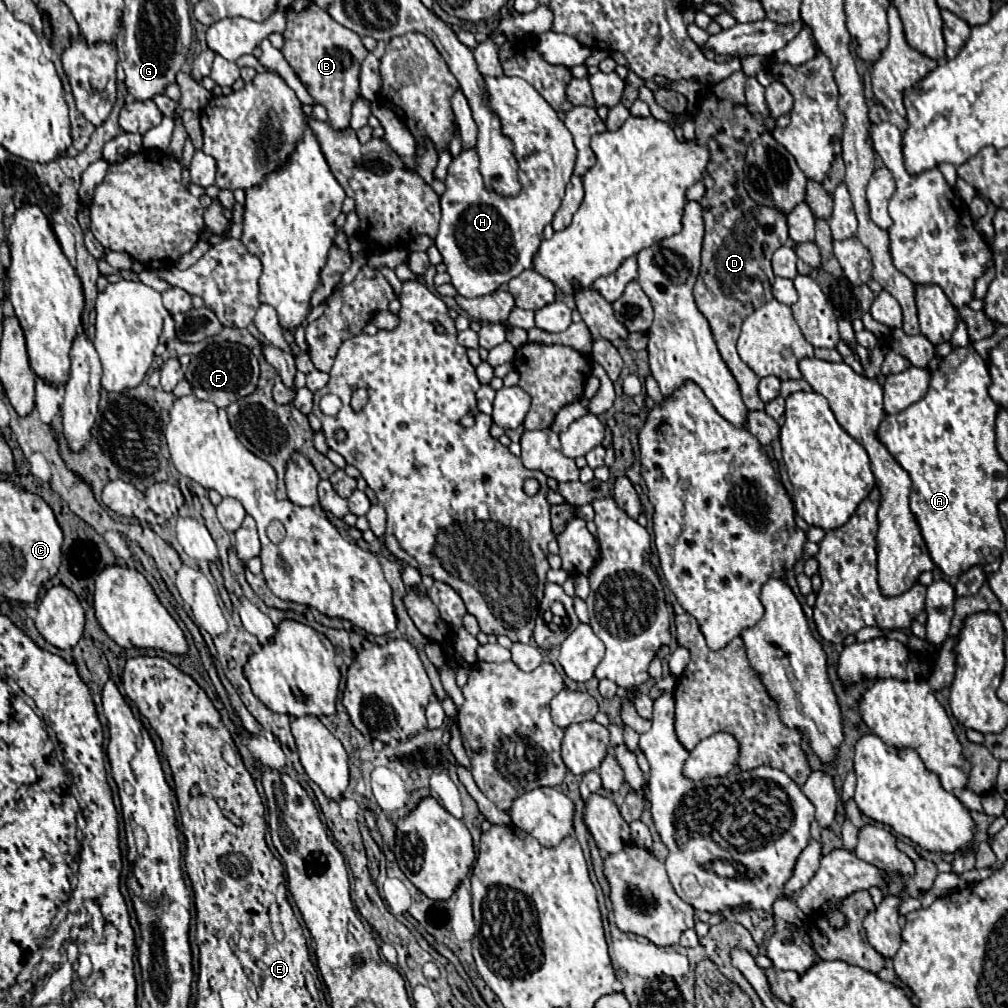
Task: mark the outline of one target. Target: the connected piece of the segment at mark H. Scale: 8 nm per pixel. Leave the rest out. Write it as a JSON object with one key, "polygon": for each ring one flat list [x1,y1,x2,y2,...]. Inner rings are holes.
{"polygon":[[485,76,485,86,491,108,501,118,503,134,513,140,513,154,519,162,519,182,523,188,517,198,503,198,487,190,479,174,475,148,463,150,451,160,445,178,447,190,441,196,441,222,435,246,447,264,451,284,465,298,495,292,501,284,507,284,525,268,531,268,531,258,535,258,543,240,543,228,553,220,563,200,577,156,571,132,529,82,517,76]]}

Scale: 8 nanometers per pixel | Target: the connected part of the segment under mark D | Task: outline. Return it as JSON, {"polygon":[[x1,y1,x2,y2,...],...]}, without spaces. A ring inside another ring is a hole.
{"polygon":[[733,72,727,80,709,88,705,102,699,106,695,120,695,134,697,140,709,146,711,162,707,172,715,180,713,192,705,194,701,200,703,220,705,220,705,240,701,252,701,268,693,288,693,298,699,312,707,318,721,358,725,360,727,368,731,370,733,378,739,384,743,404,749,410,763,410,765,404,757,394,759,376,739,358,737,354,737,338,743,320,753,314,763,302,773,300,771,294,771,256,773,252,783,246,787,239,787,218,767,206,757,206,743,188,743,166,745,166,745,152,747,146,759,138,765,128,757,114,751,114,745,108,745,88,743,88,745,74]]}

